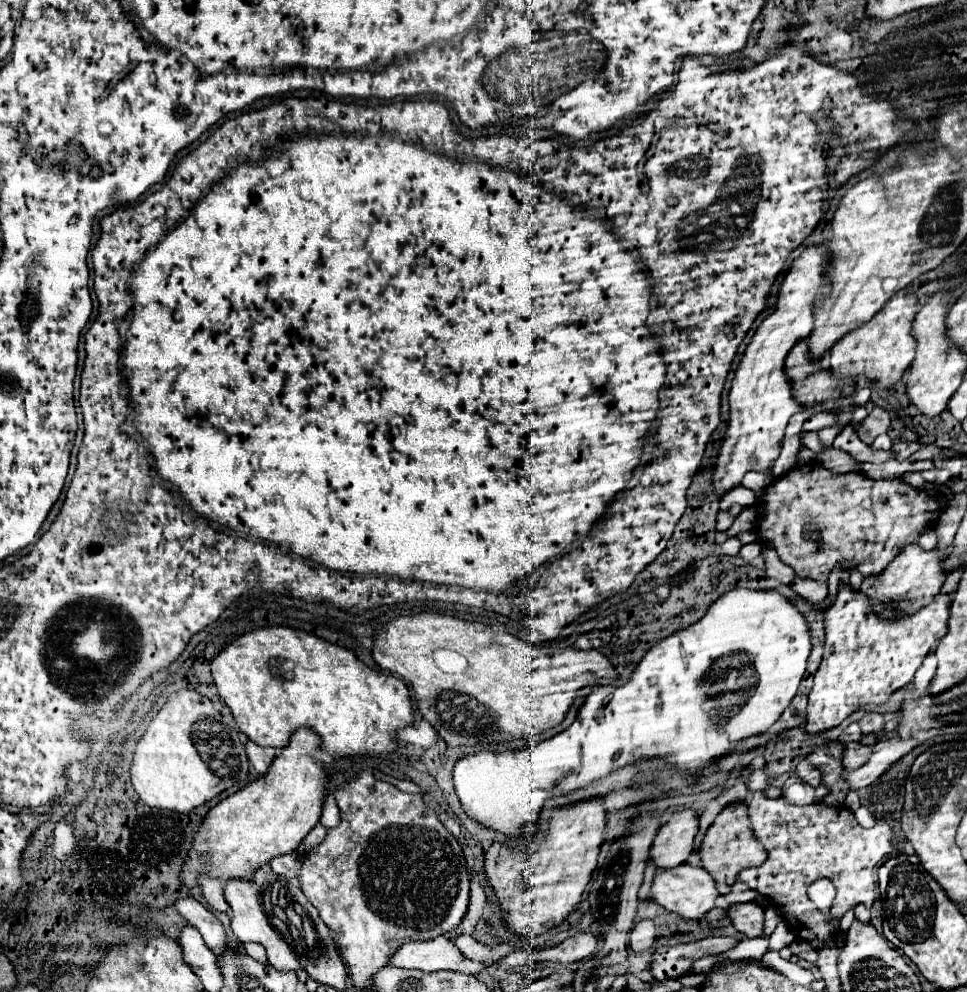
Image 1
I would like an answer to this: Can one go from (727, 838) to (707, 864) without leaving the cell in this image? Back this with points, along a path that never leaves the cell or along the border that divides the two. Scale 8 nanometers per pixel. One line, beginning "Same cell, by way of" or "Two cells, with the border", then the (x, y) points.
Same cell, by way of (717, 848)

